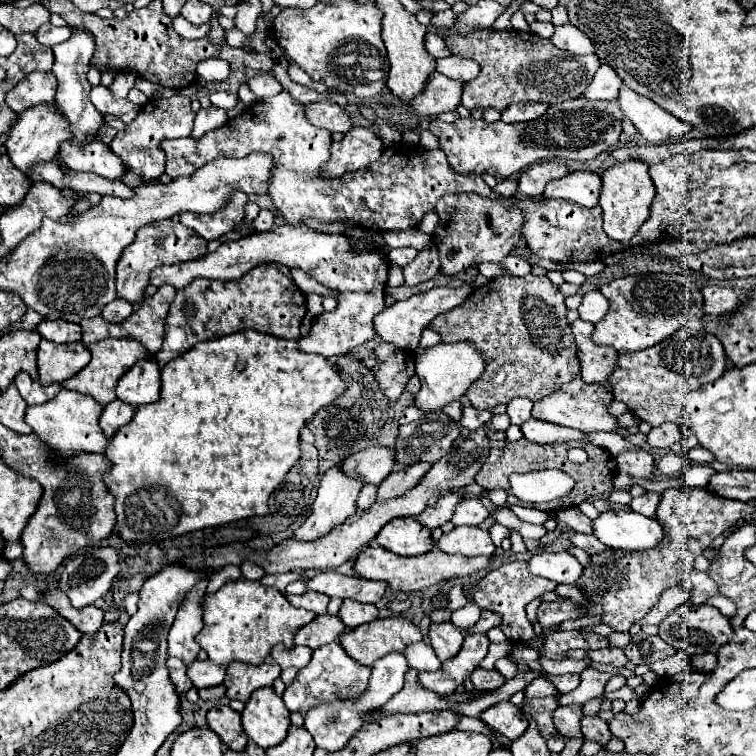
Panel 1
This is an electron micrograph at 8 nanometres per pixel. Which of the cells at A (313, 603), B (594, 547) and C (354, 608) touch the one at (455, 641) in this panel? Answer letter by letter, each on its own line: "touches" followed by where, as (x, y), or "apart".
A: apart
B: apart
C: apart

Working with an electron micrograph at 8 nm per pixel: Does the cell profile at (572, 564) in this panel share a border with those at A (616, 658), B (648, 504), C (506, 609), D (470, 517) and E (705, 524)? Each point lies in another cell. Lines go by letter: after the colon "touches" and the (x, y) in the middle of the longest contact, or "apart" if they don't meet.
A: apart
B: apart
C: touches (540, 576)
D: apart
E: touches (580, 575)

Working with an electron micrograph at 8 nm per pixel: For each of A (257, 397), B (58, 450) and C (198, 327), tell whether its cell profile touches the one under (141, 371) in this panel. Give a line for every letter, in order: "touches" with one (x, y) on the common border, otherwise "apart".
A: touches (160, 390)
B: apart
C: touches (157, 361)

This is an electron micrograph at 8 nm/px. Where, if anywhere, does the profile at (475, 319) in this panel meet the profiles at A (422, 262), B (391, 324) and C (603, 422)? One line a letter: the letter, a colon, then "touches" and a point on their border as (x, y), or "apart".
A: apart
B: touches (452, 309)
C: touches (557, 390)

